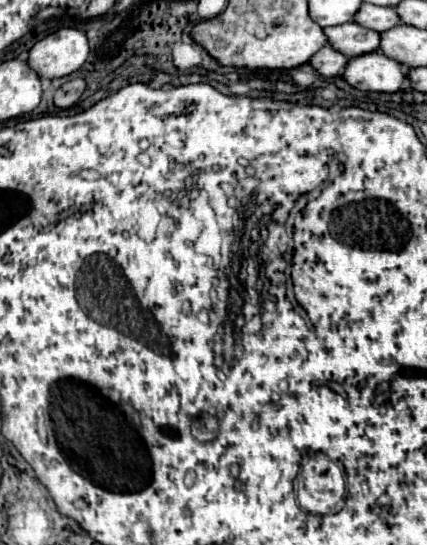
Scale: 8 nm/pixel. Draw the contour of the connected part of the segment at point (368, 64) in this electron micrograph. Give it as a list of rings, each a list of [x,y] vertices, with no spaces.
[[[374,51],[374,55],[360,55],[358,59],[350,59],[344,79],[360,91],[398,93],[408,81],[406,75],[408,73],[402,63],[386,57],[382,51]]]

